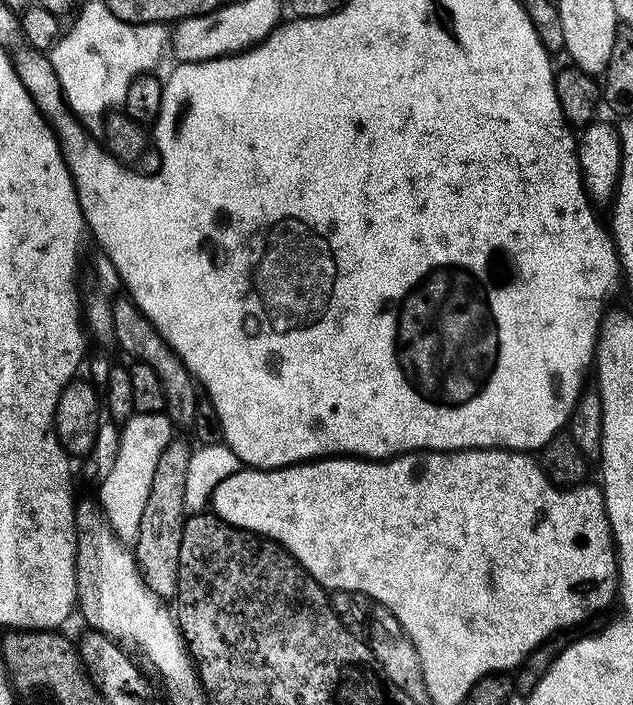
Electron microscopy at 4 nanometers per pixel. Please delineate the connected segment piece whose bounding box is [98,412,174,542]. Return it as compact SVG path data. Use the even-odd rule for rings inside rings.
M136 412L123 425L114 470L98 485L98 500L116 535L125 542L136 539L142 510L146 510L146 498L150 494L150 482L154 479L154 466L158 466L158 458L162 458L162 450L166 450L173 436L174 425L164 412Z

